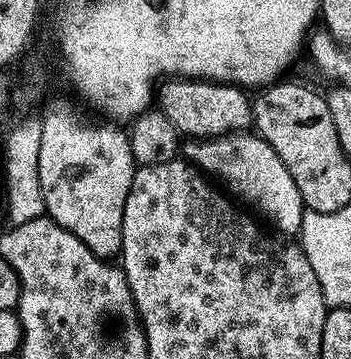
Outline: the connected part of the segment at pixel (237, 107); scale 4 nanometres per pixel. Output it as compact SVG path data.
M167 77L157 87L156 106L172 120L179 135L196 140L249 131L254 120L252 98L243 87L229 82L207 82L204 78Z

